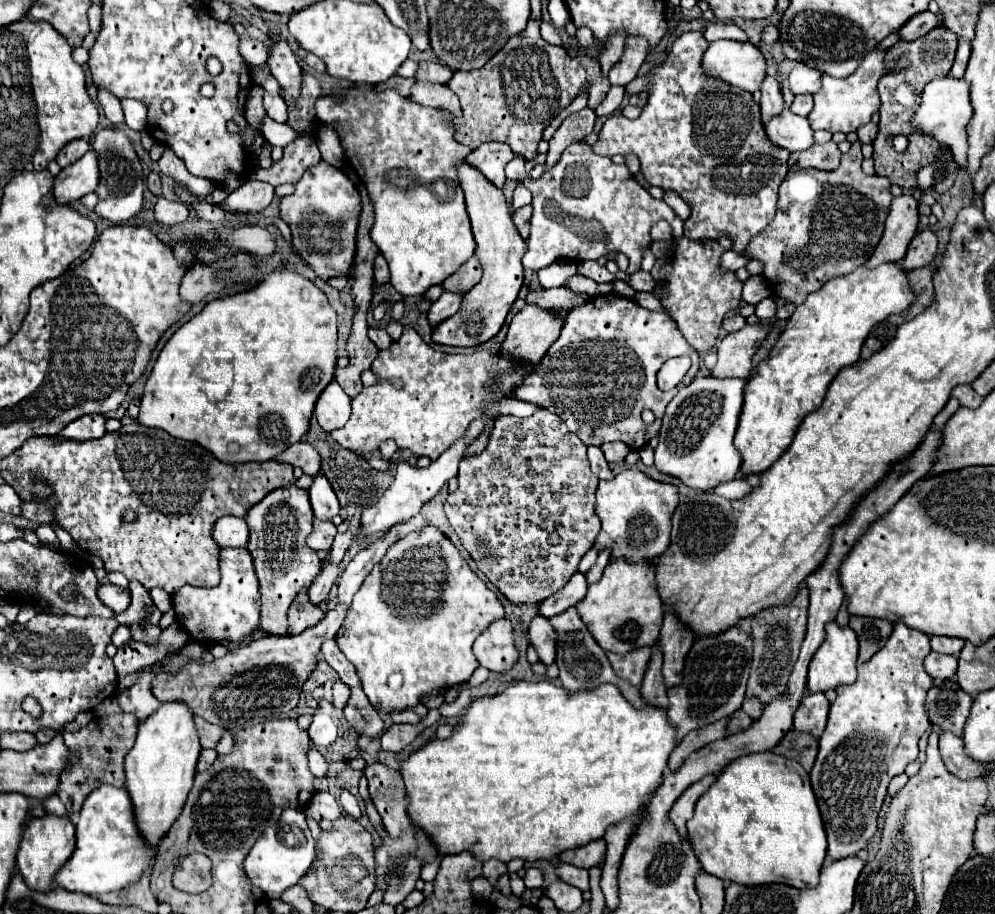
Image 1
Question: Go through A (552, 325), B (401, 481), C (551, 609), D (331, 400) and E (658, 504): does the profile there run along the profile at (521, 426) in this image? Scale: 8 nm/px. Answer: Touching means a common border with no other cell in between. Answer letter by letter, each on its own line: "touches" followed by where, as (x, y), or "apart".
A: apart
B: touches (458, 465)
C: touches (559, 587)
D: apart
E: touches (596, 512)

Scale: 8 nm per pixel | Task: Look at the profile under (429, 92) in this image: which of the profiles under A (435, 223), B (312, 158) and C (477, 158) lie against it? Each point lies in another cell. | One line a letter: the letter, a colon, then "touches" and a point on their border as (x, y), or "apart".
A: touches (428, 105)
B: apart
C: apart

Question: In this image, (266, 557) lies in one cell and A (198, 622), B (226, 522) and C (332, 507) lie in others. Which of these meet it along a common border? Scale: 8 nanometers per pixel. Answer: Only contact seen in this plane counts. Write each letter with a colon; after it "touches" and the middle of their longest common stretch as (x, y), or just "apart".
A: touches (258, 583)
B: touches (248, 530)
C: touches (310, 503)

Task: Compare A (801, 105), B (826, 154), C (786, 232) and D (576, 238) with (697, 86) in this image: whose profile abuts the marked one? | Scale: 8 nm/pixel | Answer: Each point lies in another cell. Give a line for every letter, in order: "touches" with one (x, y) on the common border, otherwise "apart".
A: apart
B: touches (787, 162)
C: touches (774, 214)
D: touches (599, 153)

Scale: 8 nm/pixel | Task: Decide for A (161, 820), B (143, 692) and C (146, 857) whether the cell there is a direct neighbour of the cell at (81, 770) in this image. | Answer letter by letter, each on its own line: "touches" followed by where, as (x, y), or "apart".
A: touches (126, 754)
B: touches (131, 712)
C: touches (95, 789)

